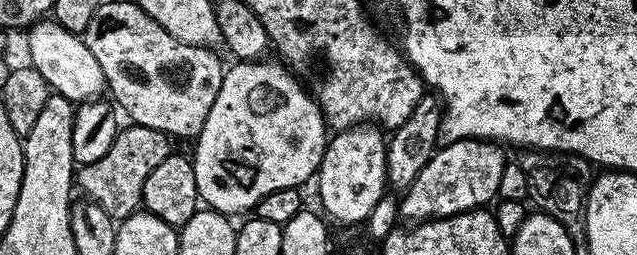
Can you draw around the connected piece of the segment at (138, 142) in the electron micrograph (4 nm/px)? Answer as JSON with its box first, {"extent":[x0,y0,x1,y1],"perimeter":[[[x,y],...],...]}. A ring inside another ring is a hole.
{"extent":[74,124,174,220],"perimeter":[[[135,124],[117,133],[114,144],[110,144],[110,152],[102,156],[102,160],[94,160],[90,164],[80,166],[74,182],[77,187],[84,189],[83,197],[89,202],[97,202],[113,220],[123,220],[137,213],[142,206],[142,195],[146,176],[162,164],[174,146],[169,135],[158,132],[154,128],[146,128]],[[169,142],[169,143],[168,143]]]}

